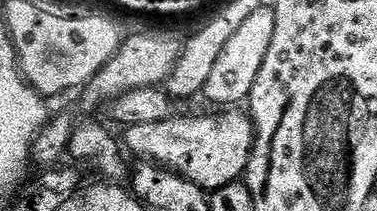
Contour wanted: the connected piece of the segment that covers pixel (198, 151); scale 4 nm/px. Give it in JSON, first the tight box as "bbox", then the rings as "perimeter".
{"bbox":[125,109,253,193],"perimeter":[[[231,109],[226,113],[219,113],[216,119],[209,115],[197,115],[193,119],[172,117],[149,125],[133,125],[125,131],[127,147],[139,161],[150,161],[152,164],[167,168],[168,171],[175,171],[181,177],[193,181],[193,185],[197,185],[202,191],[210,193],[230,183],[240,182],[247,170],[247,162],[251,159],[253,119],[250,114],[242,115],[239,111],[242,110]]]}

